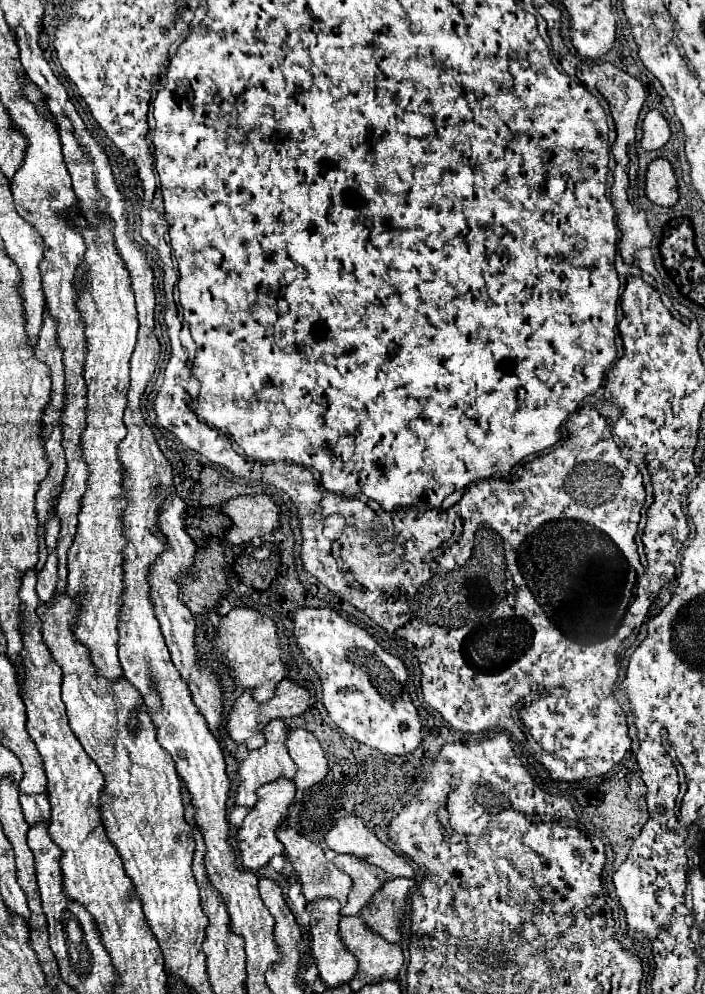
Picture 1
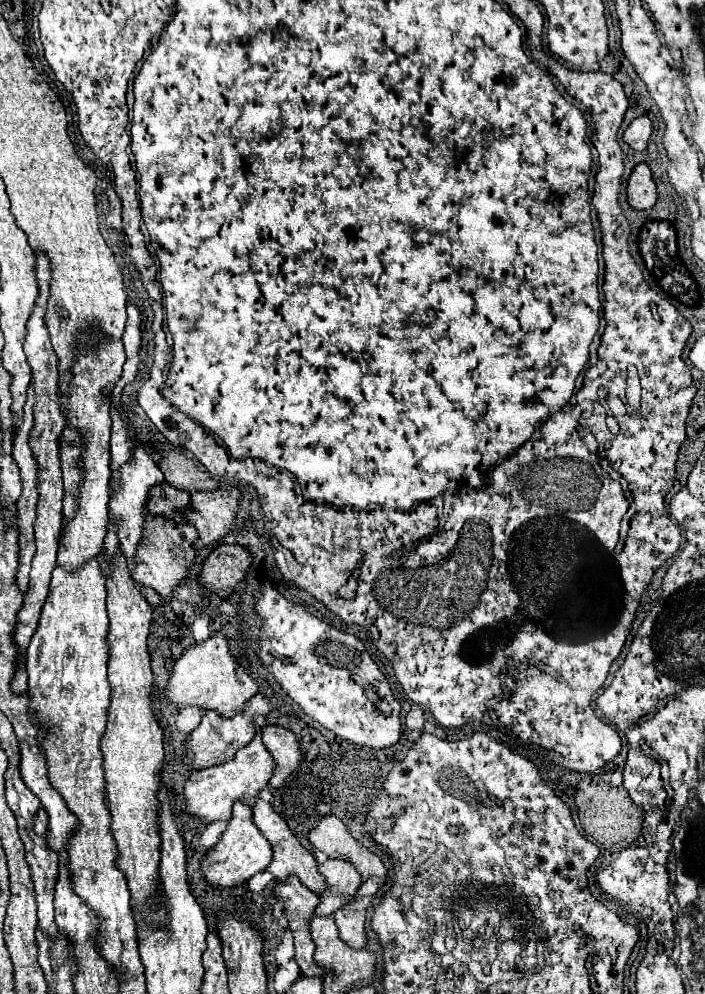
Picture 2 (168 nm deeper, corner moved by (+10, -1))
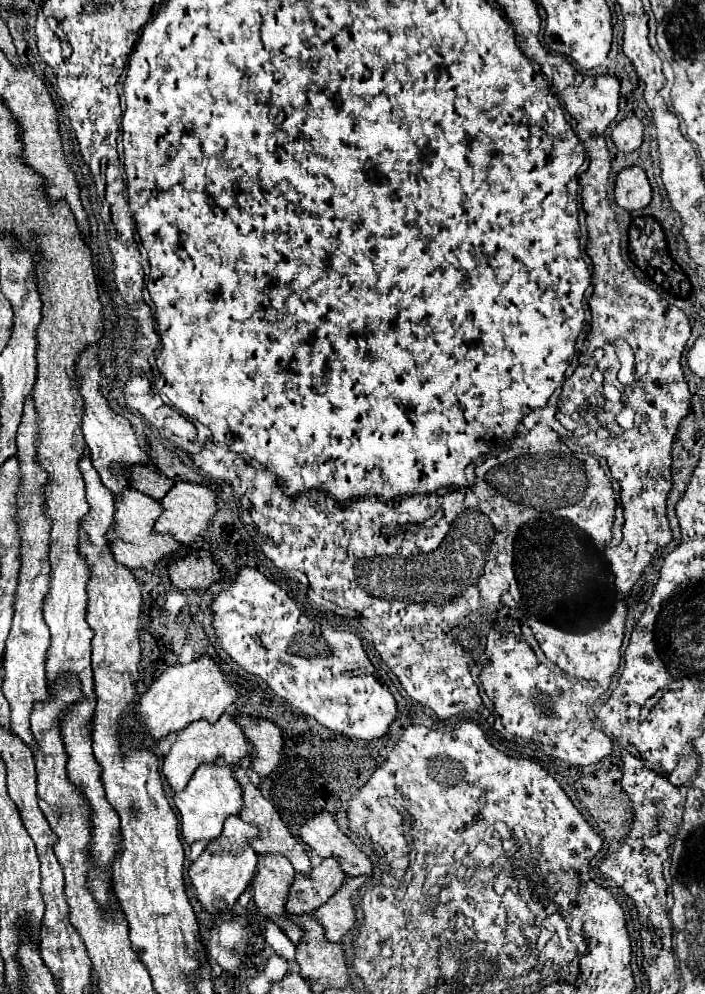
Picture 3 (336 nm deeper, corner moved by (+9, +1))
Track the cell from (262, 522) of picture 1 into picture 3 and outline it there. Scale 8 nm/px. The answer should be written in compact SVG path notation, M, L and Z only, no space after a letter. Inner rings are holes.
M175 481L175 485L169 489L169 493L159 503L163 507L163 513L155 521L153 531L155 533L169 533L169 535L173 535L175 541L179 541L183 545L191 545L195 541L195 537L201 535L209 527L213 515L217 513L215 493L209 487L189 483L189 481Z

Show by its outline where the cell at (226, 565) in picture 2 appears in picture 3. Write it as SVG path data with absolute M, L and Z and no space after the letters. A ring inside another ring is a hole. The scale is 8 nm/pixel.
M199 549L199 551L195 551L179 561L169 561L169 579L171 579L175 589L205 589L211 583L219 581L221 575L223 575L221 567L213 561L211 551L205 551L205 549Z

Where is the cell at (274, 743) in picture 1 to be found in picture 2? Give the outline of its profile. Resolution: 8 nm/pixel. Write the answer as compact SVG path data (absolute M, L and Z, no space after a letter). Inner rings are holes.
M260 727L252 739L250 745L242 747L236 751L234 761L222 763L222 765L212 765L206 769L200 769L192 773L184 787L184 797L186 797L186 811L204 823L212 823L218 819L228 821L232 817L232 805L236 799L246 801L250 807L254 807L260 791L268 785L270 777L274 775L274 759L270 757L270 751L262 743L262 733Z

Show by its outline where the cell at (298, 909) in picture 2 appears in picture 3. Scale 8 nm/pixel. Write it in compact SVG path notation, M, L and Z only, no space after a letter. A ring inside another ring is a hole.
M259 855L257 871L253 881L249 883L249 891L253 893L253 903L269 921L279 925L287 937L297 945L301 939L301 927L289 921L285 913L285 899L289 893L289 885L293 883L295 869L281 855Z

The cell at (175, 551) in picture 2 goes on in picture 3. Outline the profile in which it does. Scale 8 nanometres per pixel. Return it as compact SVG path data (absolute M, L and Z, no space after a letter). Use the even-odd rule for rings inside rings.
M125 489L121 495L115 497L115 525L107 531L107 537L117 563L125 565L127 569L139 569L145 567L147 563L157 563L161 559L167 559L181 549L181 543L177 543L171 535L153 533L153 523L157 521L159 515L161 515L161 505L137 489L129 491Z

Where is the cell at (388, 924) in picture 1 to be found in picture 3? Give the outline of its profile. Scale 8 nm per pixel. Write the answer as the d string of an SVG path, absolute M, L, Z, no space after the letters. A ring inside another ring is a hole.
M347 877L341 885L341 889L329 899L329 903L321 905L313 917L321 927L325 929L327 941L337 943L345 933L349 933L355 925L355 909L351 903L351 897L369 881L369 877Z

